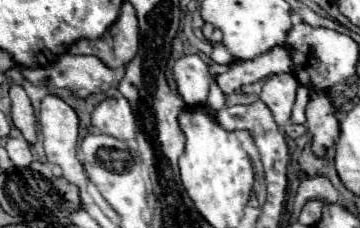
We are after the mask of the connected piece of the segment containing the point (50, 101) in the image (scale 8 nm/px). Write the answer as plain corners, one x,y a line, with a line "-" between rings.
48,92
42,102
40,102
40,110
38,110
38,120
42,124
42,134
44,134
44,150
50,162
58,164
64,170
64,178
76,186
80,186
80,190
84,192
86,188
86,172
80,164
80,160
76,158
76,144
78,144
78,114
74,112
72,106
68,106
60,96

